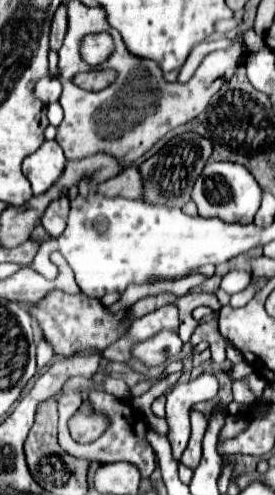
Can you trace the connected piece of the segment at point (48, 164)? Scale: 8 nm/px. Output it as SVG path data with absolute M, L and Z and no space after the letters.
M45 140L43 146L23 160L23 174L33 186L33 194L47 192L65 170L65 156L55 140Z

